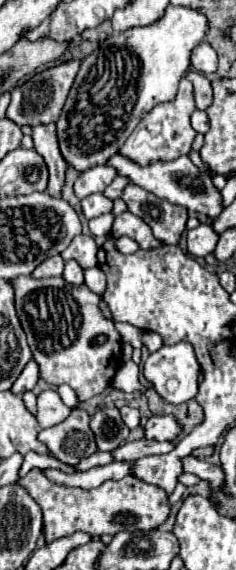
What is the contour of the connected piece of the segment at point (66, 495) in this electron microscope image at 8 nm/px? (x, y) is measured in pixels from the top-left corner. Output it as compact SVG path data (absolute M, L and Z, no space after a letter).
M33 468L19 484L29 492L29 496L41 506L43 512L43 532L45 542L53 542L57 538L69 536L77 530L87 532L91 536L111 534L115 536L121 530L153 530L163 524L169 516L169 500L167 494L153 484L147 484L135 476L127 476L121 480L107 480L97 488L69 488L57 482L51 482L43 470Z

